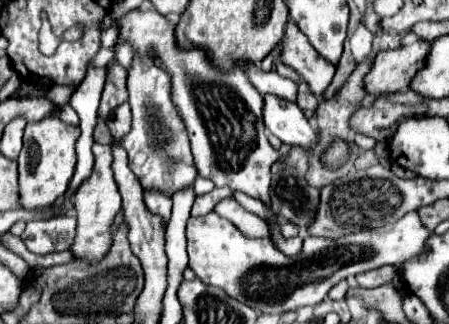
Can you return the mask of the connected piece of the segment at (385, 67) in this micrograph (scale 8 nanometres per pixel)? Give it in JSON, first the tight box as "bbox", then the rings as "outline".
{"bbox":[365,40,431,96],"outline":[[[419,40],[405,48],[379,52],[371,64],[371,70],[365,74],[365,90],[371,96],[407,90],[409,80],[423,66],[429,48],[431,46],[427,42]]]}

